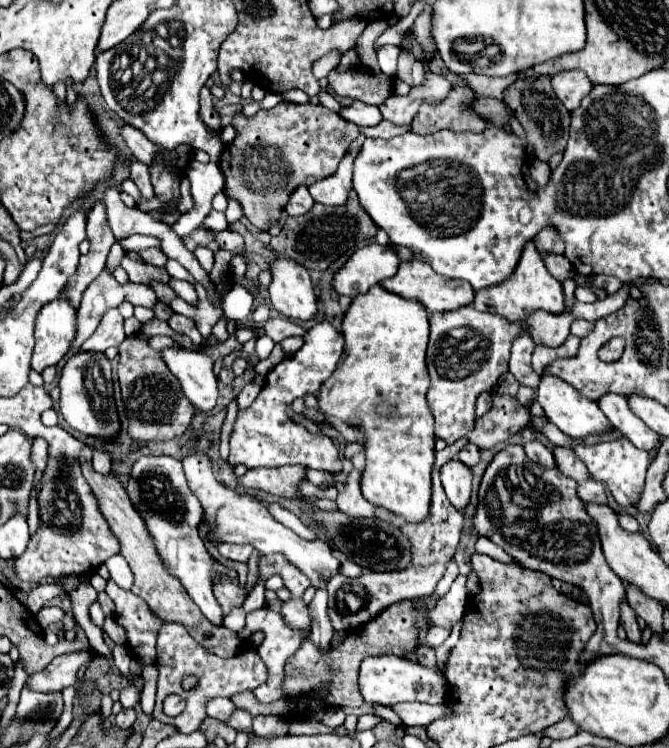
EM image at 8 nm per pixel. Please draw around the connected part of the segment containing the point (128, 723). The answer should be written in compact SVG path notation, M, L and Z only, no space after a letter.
M122 709L122 711L116 715L116 725L118 725L120 729L130 729L134 721L136 721L134 709Z

